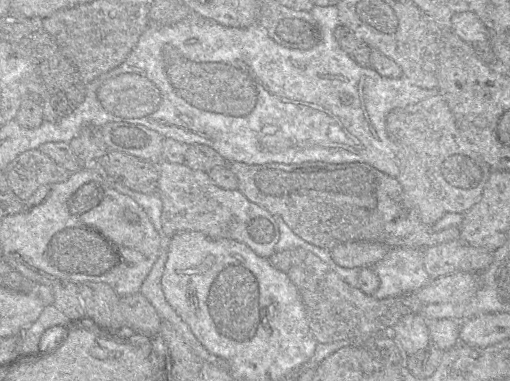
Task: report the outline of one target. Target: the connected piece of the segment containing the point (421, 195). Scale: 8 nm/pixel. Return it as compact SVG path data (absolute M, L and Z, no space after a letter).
M440 95L406 107L392 110L386 118L386 131L395 146L405 207L415 212L421 222L433 226L446 213L467 212L482 196L492 169L459 132L455 118L445 99Z

